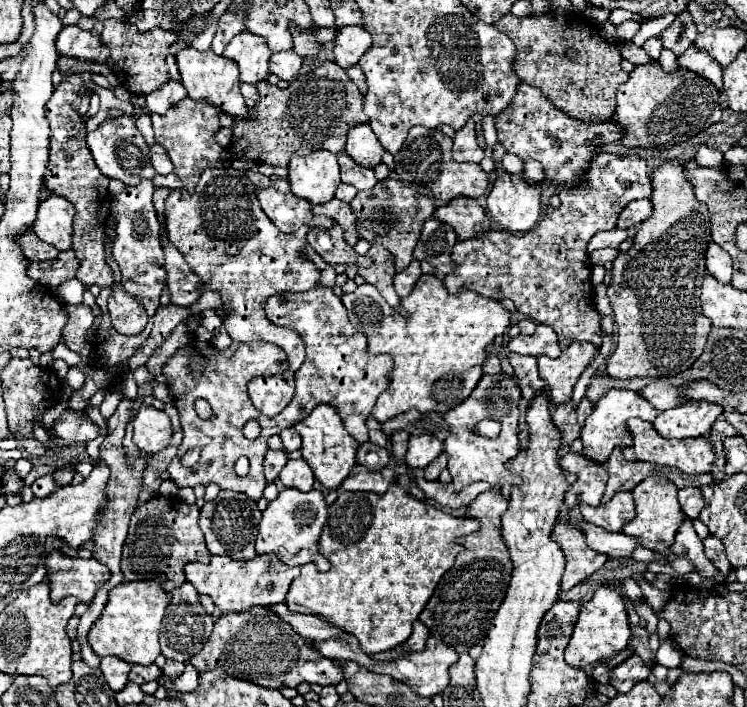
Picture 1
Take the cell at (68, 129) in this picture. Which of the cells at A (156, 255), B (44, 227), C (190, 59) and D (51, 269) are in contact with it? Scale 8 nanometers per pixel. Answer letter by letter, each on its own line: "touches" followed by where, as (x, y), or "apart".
A: touches (109, 207)
B: touches (74, 213)
C: apart
D: touches (78, 261)

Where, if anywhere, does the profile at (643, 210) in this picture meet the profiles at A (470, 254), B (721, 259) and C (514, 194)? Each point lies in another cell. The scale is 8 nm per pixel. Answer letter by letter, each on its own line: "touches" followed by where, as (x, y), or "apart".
A: touches (626, 206)
B: apart
C: apart

